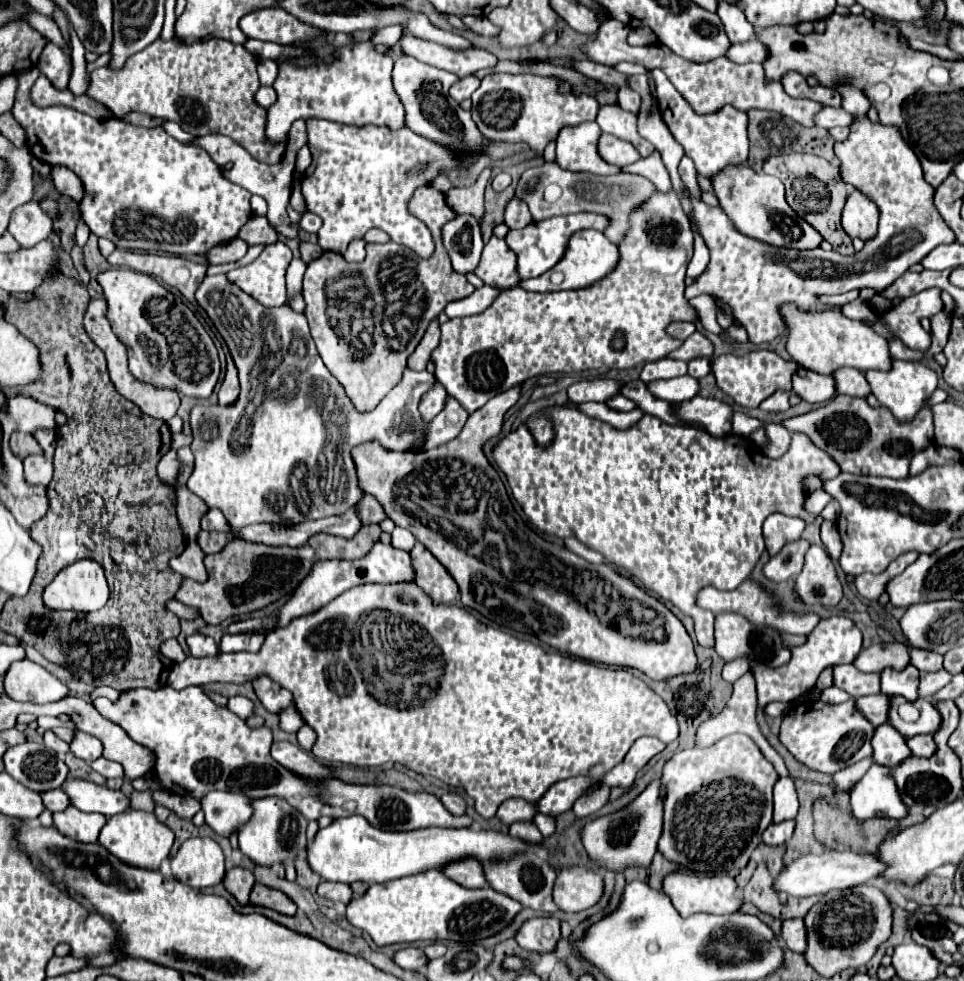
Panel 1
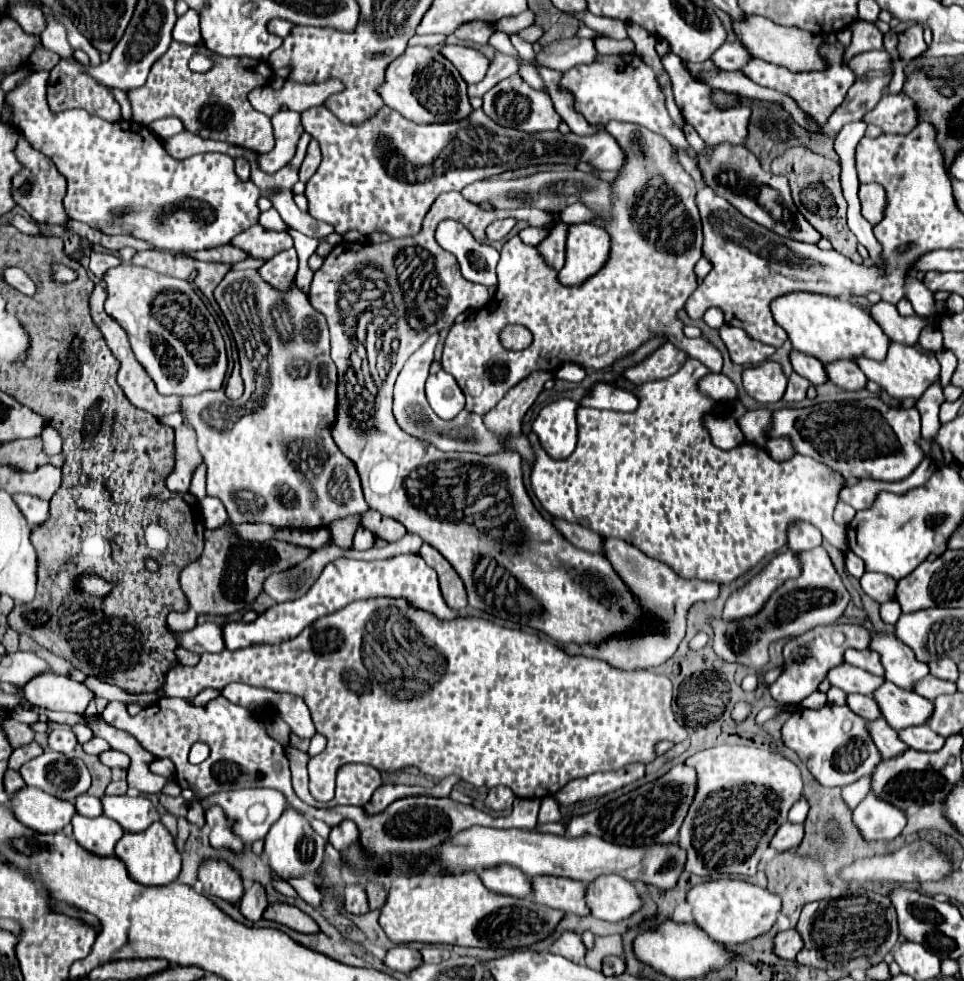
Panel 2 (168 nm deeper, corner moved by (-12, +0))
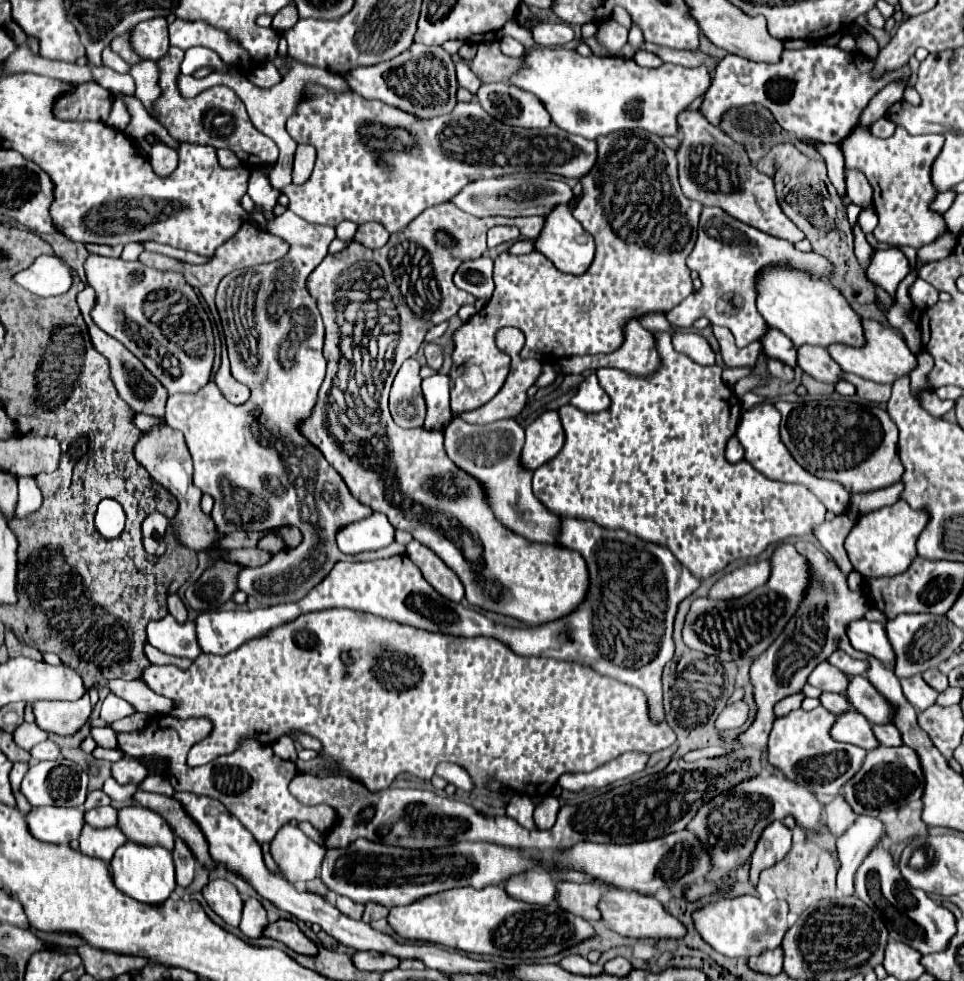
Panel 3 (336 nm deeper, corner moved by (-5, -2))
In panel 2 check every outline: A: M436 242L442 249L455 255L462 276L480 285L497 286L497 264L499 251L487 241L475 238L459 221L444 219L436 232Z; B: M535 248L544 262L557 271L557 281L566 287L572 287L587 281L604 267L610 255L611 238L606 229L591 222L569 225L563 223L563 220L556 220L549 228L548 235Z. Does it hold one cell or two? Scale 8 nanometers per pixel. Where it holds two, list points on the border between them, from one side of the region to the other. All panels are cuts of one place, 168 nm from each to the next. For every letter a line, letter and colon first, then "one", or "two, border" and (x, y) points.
A: one
B: two, border (571, 225), (567, 229), (564, 264), (557, 272)

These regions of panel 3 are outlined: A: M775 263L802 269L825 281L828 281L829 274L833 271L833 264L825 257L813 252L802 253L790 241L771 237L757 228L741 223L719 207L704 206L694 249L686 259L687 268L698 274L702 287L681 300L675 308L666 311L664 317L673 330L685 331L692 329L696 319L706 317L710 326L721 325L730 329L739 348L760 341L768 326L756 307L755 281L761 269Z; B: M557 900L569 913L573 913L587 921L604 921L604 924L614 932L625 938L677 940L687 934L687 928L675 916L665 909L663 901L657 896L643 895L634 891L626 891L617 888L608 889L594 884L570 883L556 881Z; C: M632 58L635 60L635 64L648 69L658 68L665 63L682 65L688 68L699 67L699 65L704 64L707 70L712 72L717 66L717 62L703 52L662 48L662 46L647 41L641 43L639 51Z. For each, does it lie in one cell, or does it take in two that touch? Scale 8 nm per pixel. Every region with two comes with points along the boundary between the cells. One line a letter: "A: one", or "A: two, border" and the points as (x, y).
A: one
B: two, border (604, 888), (597, 906), (602, 919)
C: two, border (639, 50), (642, 49), (655, 53), (662, 63)

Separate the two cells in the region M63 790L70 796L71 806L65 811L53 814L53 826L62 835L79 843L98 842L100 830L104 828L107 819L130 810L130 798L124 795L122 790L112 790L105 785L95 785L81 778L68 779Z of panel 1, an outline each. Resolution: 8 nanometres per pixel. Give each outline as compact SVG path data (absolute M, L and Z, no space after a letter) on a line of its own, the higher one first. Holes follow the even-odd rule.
M81 778L68 779L63 790L70 796L71 805L85 813L101 814L110 819L130 810L130 798L122 790L112 790Z
M74 805L65 811L55 812L53 820L56 830L79 843L98 842L100 830L107 822L104 815L82 812Z

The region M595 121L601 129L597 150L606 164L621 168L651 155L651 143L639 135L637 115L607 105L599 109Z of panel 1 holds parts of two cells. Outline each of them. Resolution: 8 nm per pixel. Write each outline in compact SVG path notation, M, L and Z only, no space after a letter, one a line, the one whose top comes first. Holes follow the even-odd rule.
M607 105L599 109L596 122L603 133L625 140L634 146L641 158L649 157L650 142L642 138L638 132L637 115L625 111L616 105Z
M601 132L597 143L597 150L606 164L618 166L630 165L641 159L640 153L633 145L623 139Z

